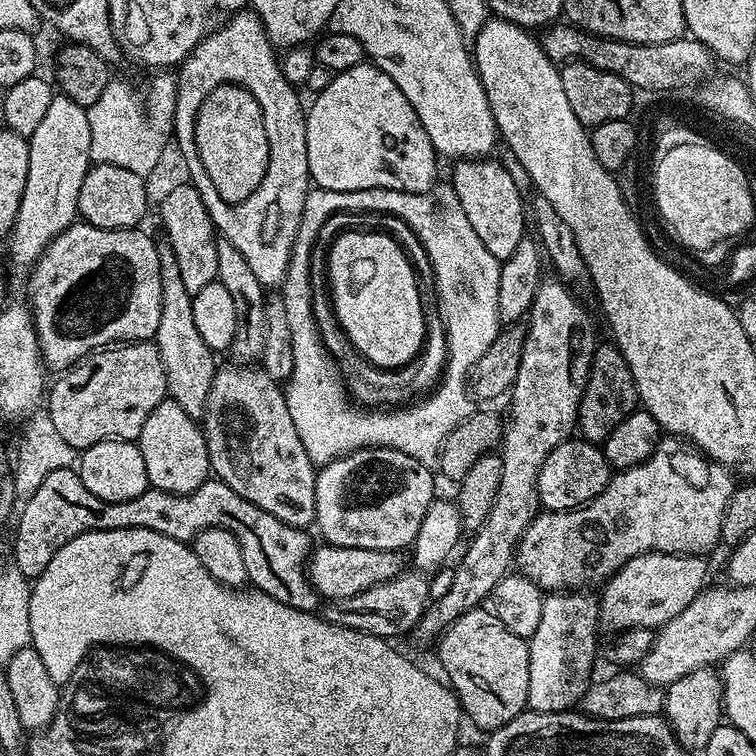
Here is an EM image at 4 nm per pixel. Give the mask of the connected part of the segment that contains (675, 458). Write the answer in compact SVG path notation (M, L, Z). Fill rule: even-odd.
M671 434L665 435L660 443L657 444L656 449L650 454L648 460L633 468L617 471L609 479L608 485L602 490L602 494L595 496L589 504L584 504L581 508L574 508L570 512L544 510L537 514L530 522L530 526L526 526L519 544L516 545L515 567L518 569L519 575L530 578L542 590L584 590L592 586L588 584L598 583L597 585L599 585L601 582L607 581L608 577L613 576L619 568L626 566L626 562L630 562L630 558L634 558L638 554L646 554L647 552L673 552L676 556L708 554L708 551L715 544L719 545L721 543L722 514L726 514L726 502L730 498L734 487L732 479L734 479L734 476L729 469L725 468L723 464L716 463L715 460L706 458L695 444L689 444L687 440L677 438Z

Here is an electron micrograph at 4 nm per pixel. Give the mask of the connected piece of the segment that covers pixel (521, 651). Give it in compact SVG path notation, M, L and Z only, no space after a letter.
M478 607L462 614L440 633L439 644L440 664L448 675L447 683L456 693L463 715L472 719L474 727L491 734L528 708L528 641L518 634L510 634L490 610Z

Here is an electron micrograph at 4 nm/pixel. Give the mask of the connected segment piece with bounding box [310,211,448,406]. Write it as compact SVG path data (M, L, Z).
M371 211L367 213L367 227L391 236L396 240L408 256L412 267L415 268L415 273L419 279L426 337L420 352L404 367L385 370L365 366L362 363L361 355L352 345L350 338L339 324L339 318L336 317L335 306L332 305L332 290L329 288L328 279L328 253L336 237L353 227L352 220L354 220L354 216L351 212L335 212L330 218L326 218L326 222L322 222L322 230L318 230L318 238L314 238L314 246L310 250L310 294L314 306L314 322L318 324L320 341L328 347L329 354L336 360L342 383L348 387L349 393L357 394L356 392L360 392L358 400L361 405L404 406L433 391L436 385L440 383L448 363L448 343L446 342L444 323L440 317L440 306L436 294L436 272L426 254L426 250L422 246L422 242L416 237L414 230L410 230L410 226L406 226L406 222L402 222L396 216L385 216L379 212Z

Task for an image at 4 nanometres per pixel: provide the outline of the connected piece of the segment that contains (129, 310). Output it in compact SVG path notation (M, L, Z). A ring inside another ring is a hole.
M77 222L71 224L62 234L56 237L44 247L44 252L31 269L32 277L28 280L28 300L32 314L32 324L36 328L36 337L40 343L40 358L49 369L67 370L101 348L115 346L121 342L148 342L153 339L158 330L158 318L162 318L162 270L160 269L160 250L157 241L152 241L146 233L140 232L139 227L123 228L122 230L106 230L93 224Z

